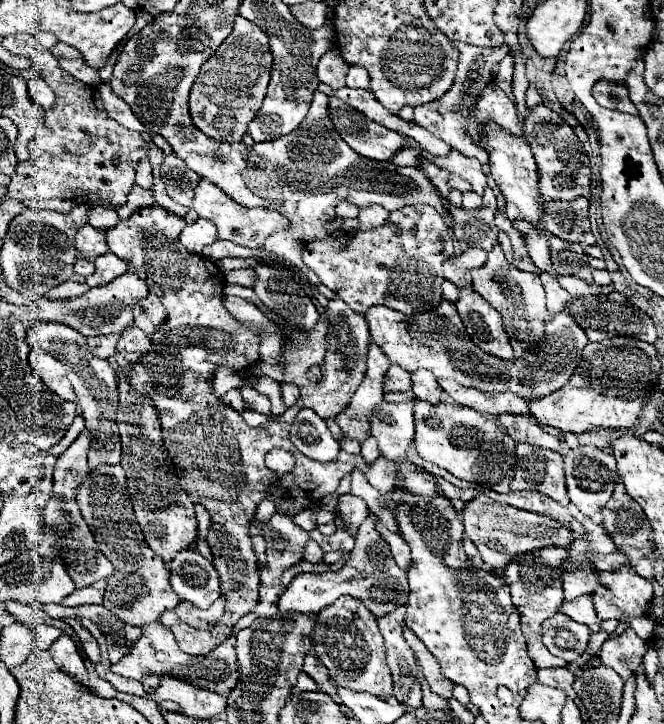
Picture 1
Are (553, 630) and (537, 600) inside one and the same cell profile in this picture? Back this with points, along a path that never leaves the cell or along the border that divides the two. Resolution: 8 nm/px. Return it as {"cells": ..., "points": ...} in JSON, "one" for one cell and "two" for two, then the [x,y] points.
{"cells":"two","points":[[560,611],[543,623],[542,642],[554,656],[565,660],[567,663]]}

